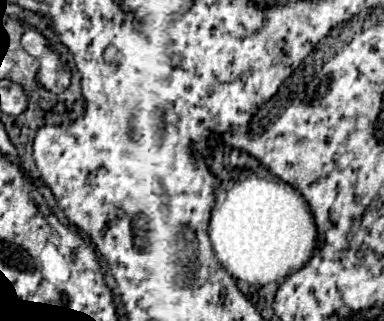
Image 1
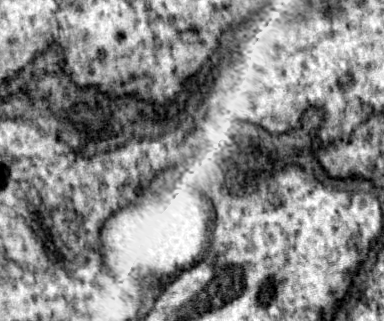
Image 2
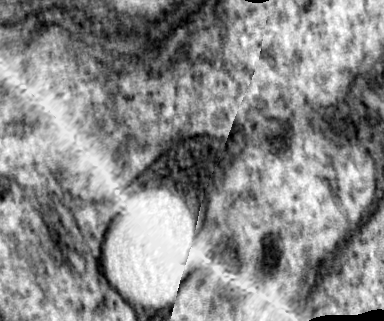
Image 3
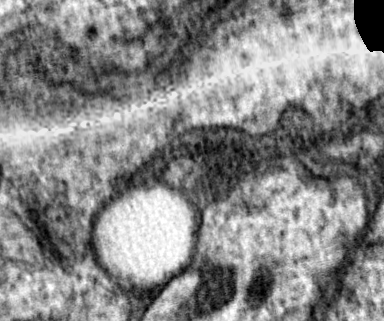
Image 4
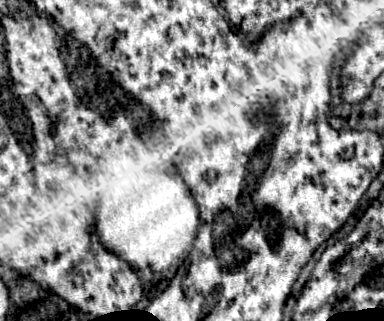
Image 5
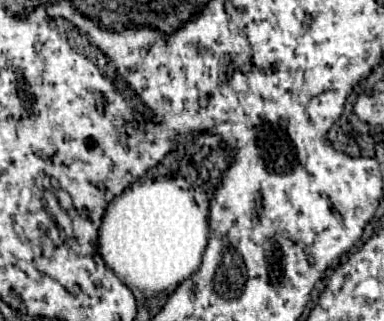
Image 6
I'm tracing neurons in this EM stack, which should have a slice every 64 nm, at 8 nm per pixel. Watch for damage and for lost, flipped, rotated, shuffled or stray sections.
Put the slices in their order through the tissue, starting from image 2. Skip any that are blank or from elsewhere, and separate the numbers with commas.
2, 4, 3, 6, 1, 5

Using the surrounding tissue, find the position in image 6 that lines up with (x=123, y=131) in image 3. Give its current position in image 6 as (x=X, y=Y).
(x=132, y=125)

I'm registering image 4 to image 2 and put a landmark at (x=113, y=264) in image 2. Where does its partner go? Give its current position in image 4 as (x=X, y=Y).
(x=107, y=256)

